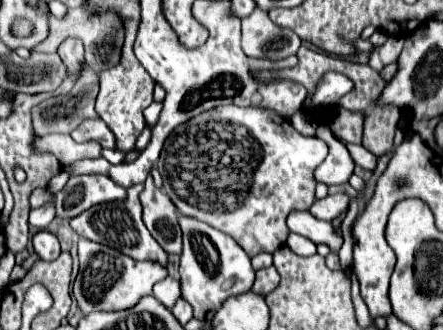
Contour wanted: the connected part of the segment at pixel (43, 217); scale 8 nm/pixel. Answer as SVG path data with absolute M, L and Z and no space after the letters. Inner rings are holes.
M50 201L48 205L42 205L38 209L32 209L30 211L30 225L38 227L38 229L46 229L52 223L52 219L56 217L56 209L52 205L54 203Z

